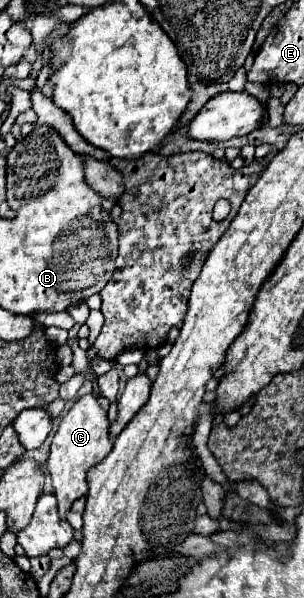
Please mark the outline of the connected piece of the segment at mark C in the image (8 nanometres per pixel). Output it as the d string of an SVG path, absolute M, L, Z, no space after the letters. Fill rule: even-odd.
M86 394L80 400L76 400L74 406L66 412L66 416L62 418L52 438L46 468L48 468L48 474L52 476L54 494L58 498L58 516L62 520L66 520L66 514L70 512L72 502L88 492L86 472L92 466L100 464L112 450L112 442L108 438L108 426L110 422L106 418L106 410L96 402L94 394Z

